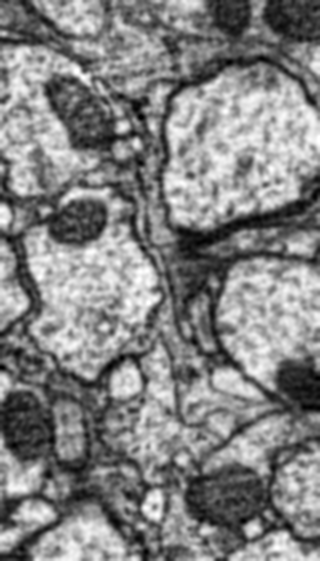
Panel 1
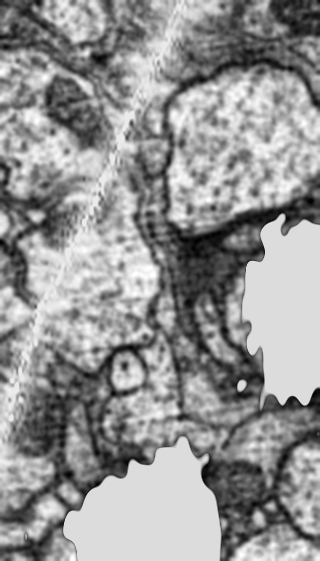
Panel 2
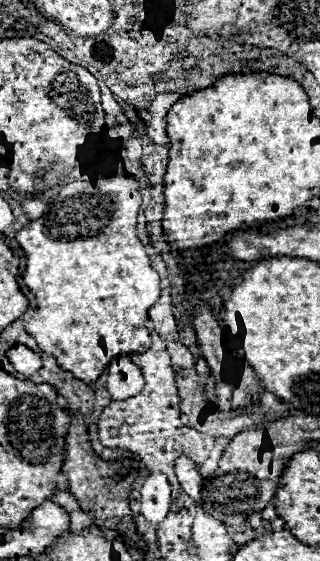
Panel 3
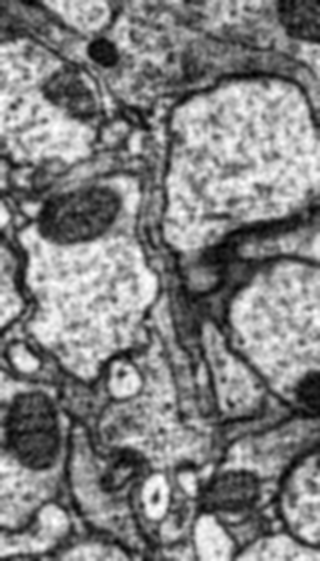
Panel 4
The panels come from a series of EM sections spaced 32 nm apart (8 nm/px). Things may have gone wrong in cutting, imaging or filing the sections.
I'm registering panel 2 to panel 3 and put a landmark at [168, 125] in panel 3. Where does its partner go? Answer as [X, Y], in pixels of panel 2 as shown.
[169, 118]

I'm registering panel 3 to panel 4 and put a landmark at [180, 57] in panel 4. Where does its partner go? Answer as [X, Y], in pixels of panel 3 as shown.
[180, 57]

